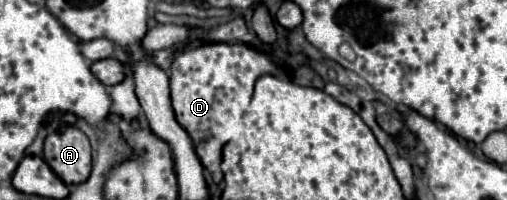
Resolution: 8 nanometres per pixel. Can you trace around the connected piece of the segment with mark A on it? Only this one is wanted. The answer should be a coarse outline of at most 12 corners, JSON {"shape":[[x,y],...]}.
{"shape":[[69,125],[45,139],[45,161],[67,183],[91,173],[87,135]]}

